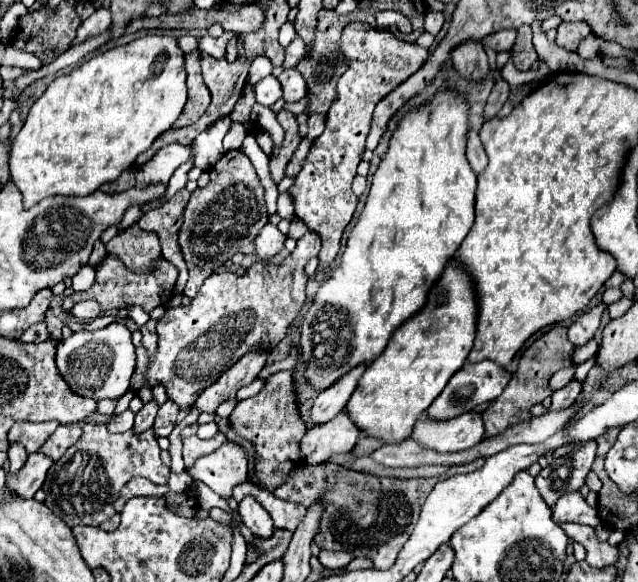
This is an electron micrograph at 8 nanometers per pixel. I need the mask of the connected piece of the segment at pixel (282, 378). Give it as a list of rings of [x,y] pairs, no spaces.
[[[280,371],[272,375],[258,395],[238,401],[238,405],[230,415],[230,425],[242,439],[250,441],[256,449],[254,471],[256,471],[258,483],[266,491],[274,491],[274,487],[278,487],[278,483],[286,479],[286,471],[302,463],[300,441],[306,433],[306,425],[298,415],[296,395],[292,387],[292,371]]]

